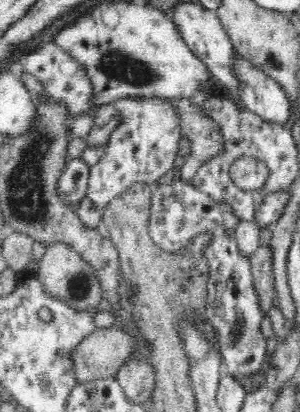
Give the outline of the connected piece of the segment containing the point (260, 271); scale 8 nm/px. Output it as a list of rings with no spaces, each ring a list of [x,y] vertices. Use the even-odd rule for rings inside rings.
[[[259,244],[251,256],[252,281],[256,287],[258,303],[264,313],[268,316],[269,308],[276,305],[274,292],[274,273],[272,273],[272,245]]]

